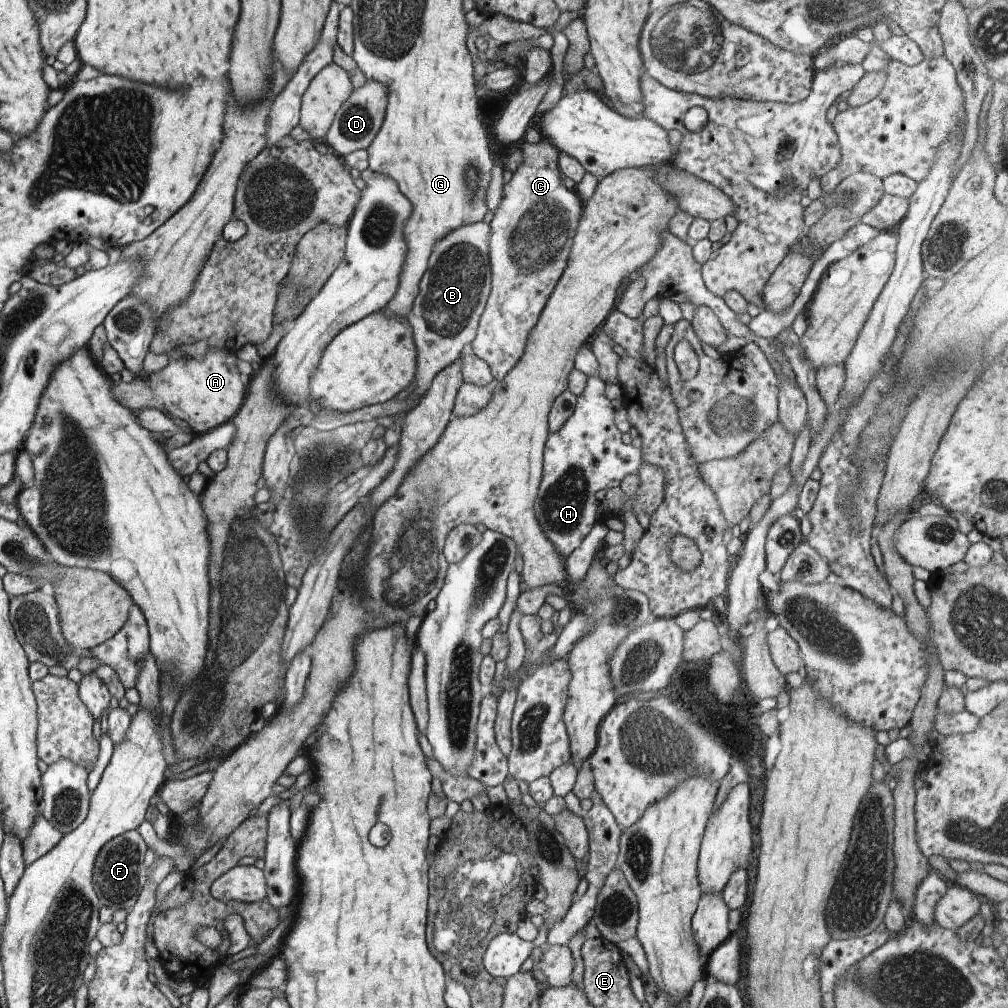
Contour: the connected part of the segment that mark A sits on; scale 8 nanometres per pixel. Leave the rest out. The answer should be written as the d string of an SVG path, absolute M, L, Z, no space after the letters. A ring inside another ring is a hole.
M209 348L203 362L183 356L156 374L146 375L131 383L120 383L113 388L113 396L127 409L157 408L170 412L193 428L194 434L203 435L223 425L239 411L246 395L247 381L240 376L235 353Z

